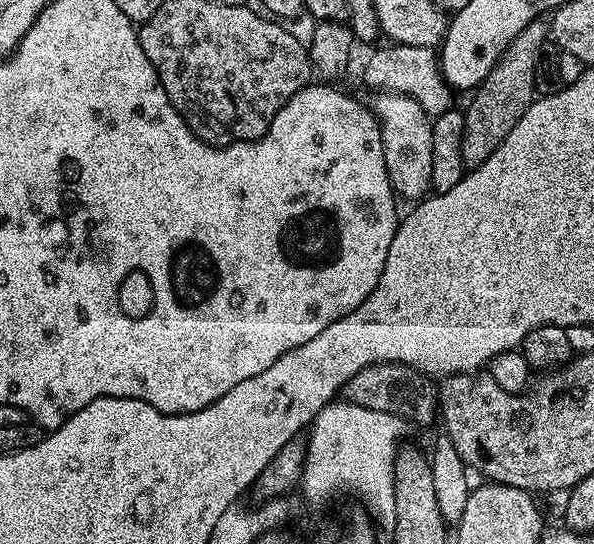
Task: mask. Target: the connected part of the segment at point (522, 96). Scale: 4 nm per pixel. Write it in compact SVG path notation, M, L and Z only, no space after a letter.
M542 18L534 19L503 48L495 68L488 73L483 83L474 88L470 96L471 104L463 111L465 133L461 137L461 157L464 168L480 167L497 149L497 145L509 137L509 129L521 121L525 109L535 102L535 66L544 50L543 42L548 42L548 39L548 24Z

